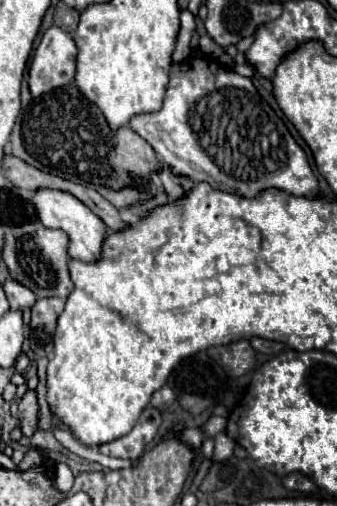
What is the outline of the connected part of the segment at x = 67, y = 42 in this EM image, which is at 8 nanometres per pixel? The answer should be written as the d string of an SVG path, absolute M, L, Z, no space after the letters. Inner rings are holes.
M57 25L49 27L29 67L29 89L33 97L69 85L75 79L75 59L77 47L71 35Z

